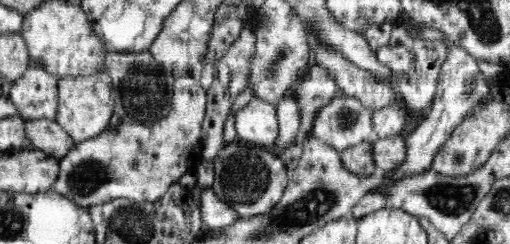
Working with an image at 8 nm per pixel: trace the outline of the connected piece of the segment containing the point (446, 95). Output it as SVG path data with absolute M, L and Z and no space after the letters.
M403 18L403 25L409 31L411 37L445 43L448 53L446 54L445 62L441 65L431 112L427 114L427 118L421 124L418 124L419 126L415 128L415 131L406 138L406 148L408 148L406 162L399 164L397 169L393 170L394 174L399 174L400 176L403 176L403 174L423 174L423 172L431 170L433 158L435 158L437 151L441 150L441 146L449 140L453 130L467 118L470 112L473 112L477 102L481 102L481 98L488 94L490 90L489 84L483 79L483 73L481 73L477 65L477 59L467 53L461 45L457 45L457 42L449 41L443 31L425 26L415 29L409 26L405 18Z

